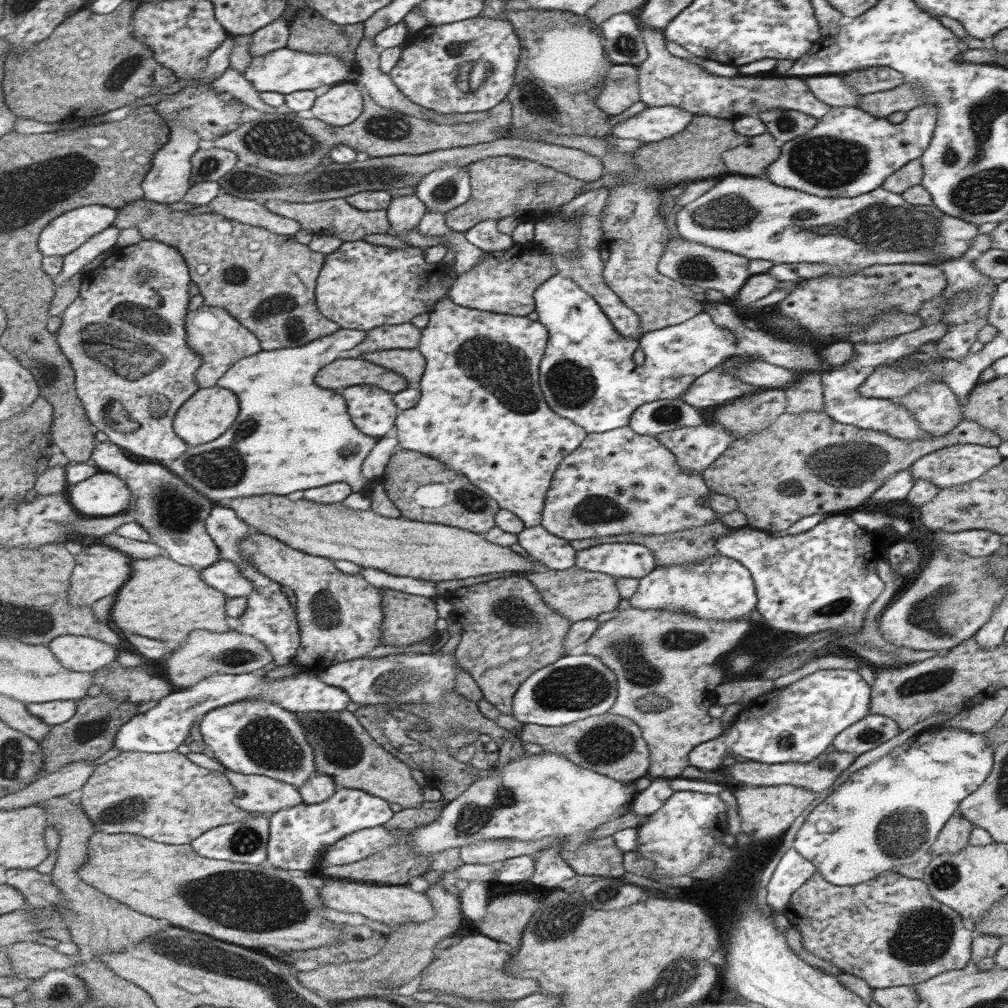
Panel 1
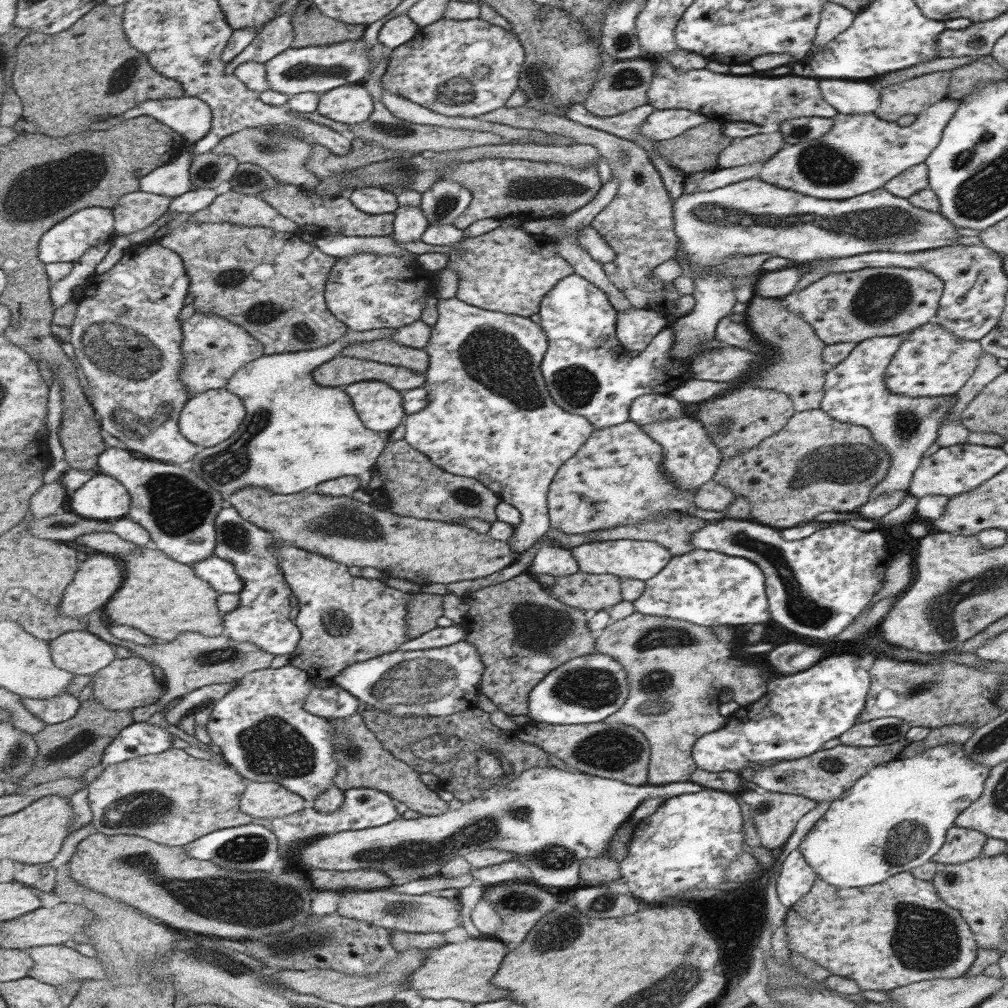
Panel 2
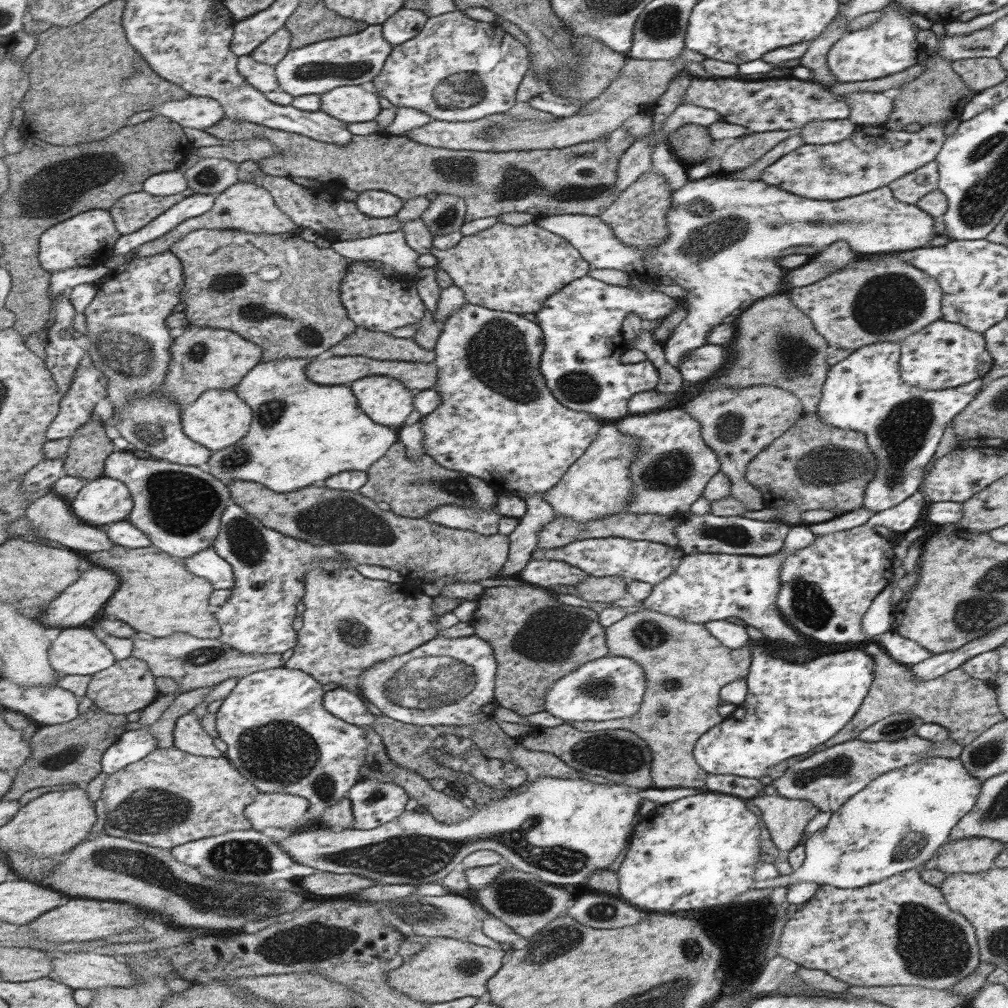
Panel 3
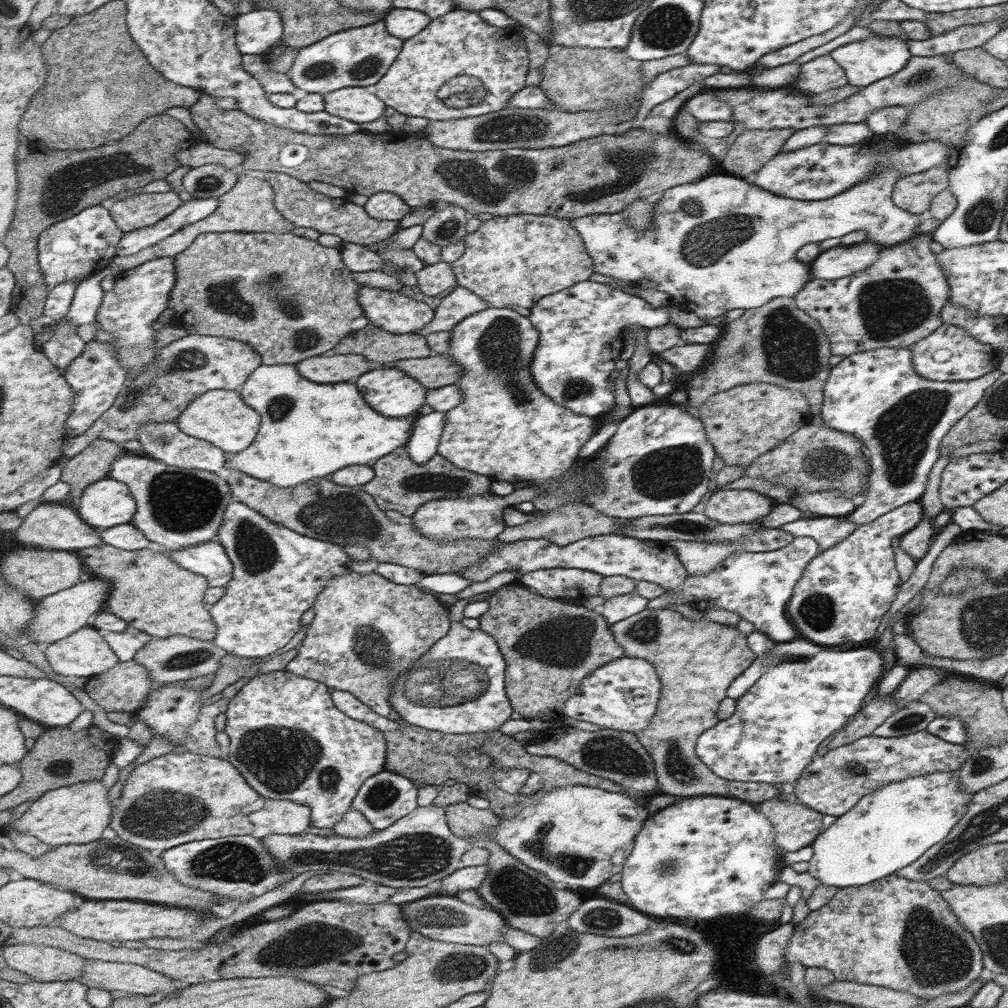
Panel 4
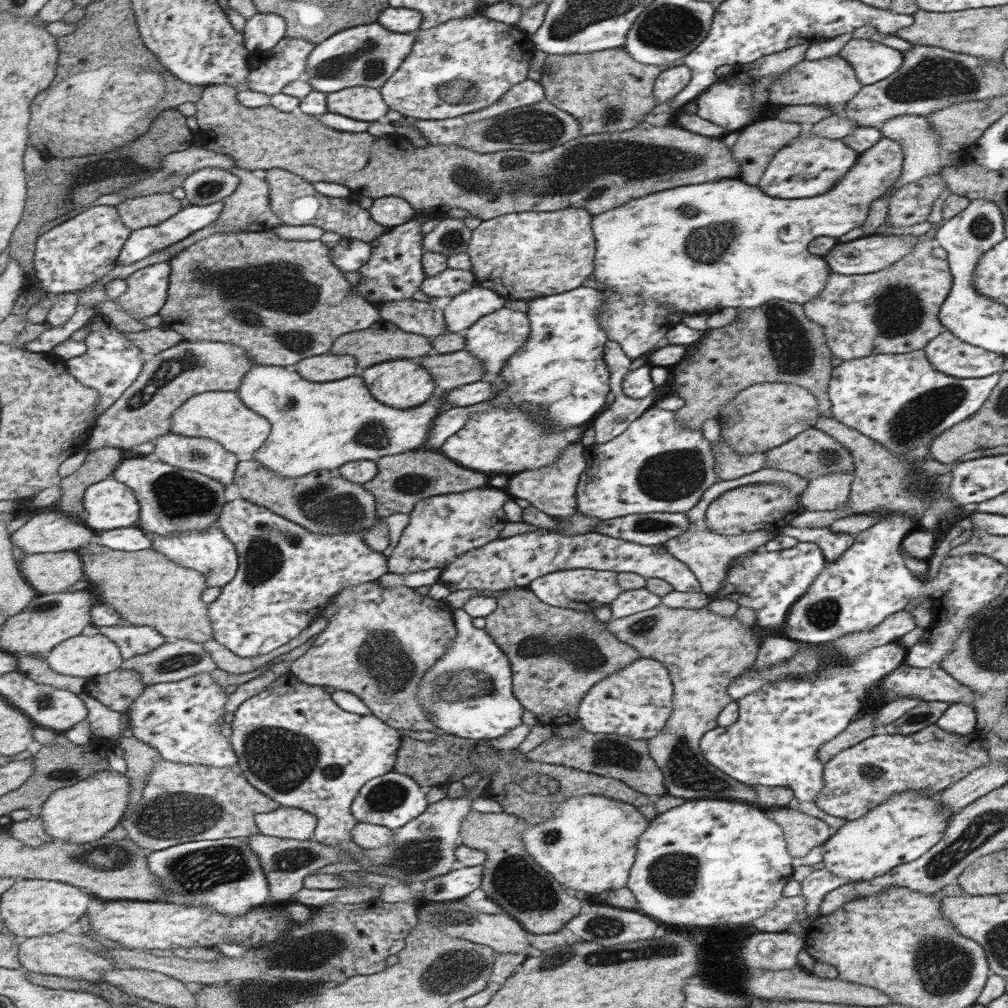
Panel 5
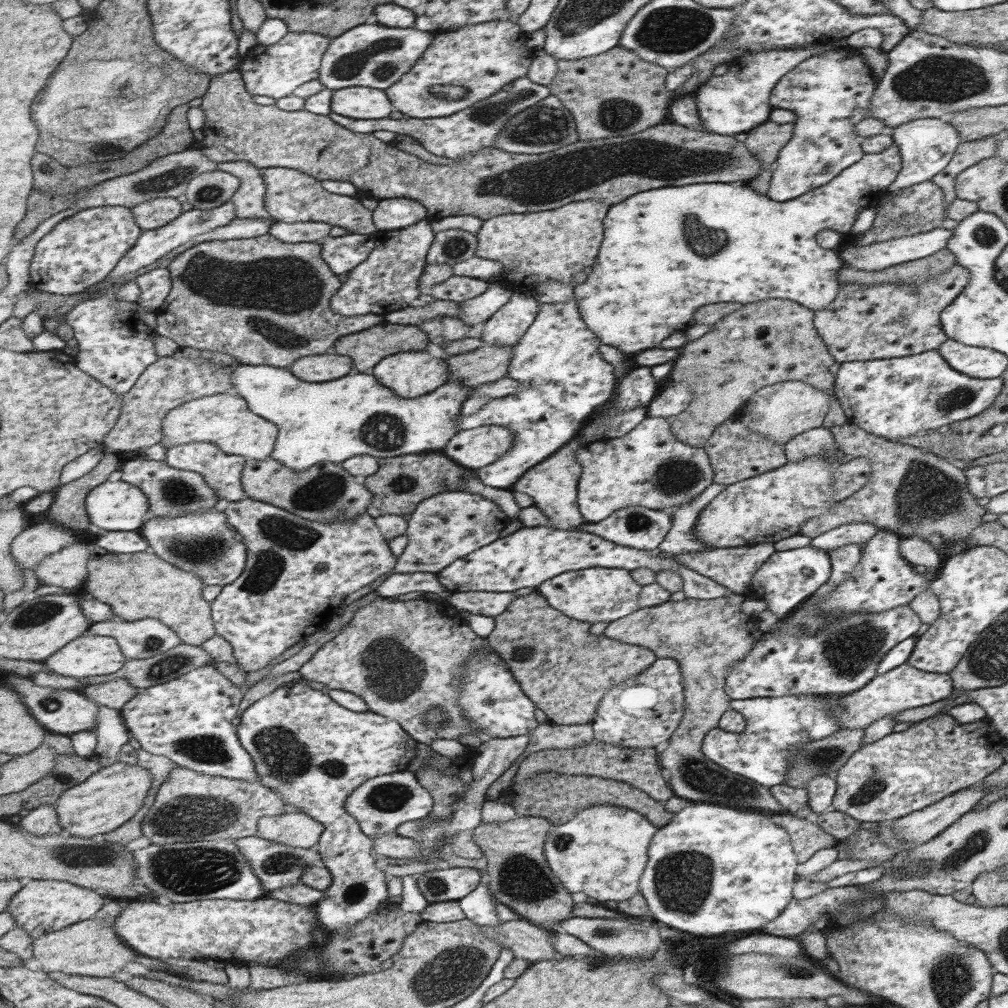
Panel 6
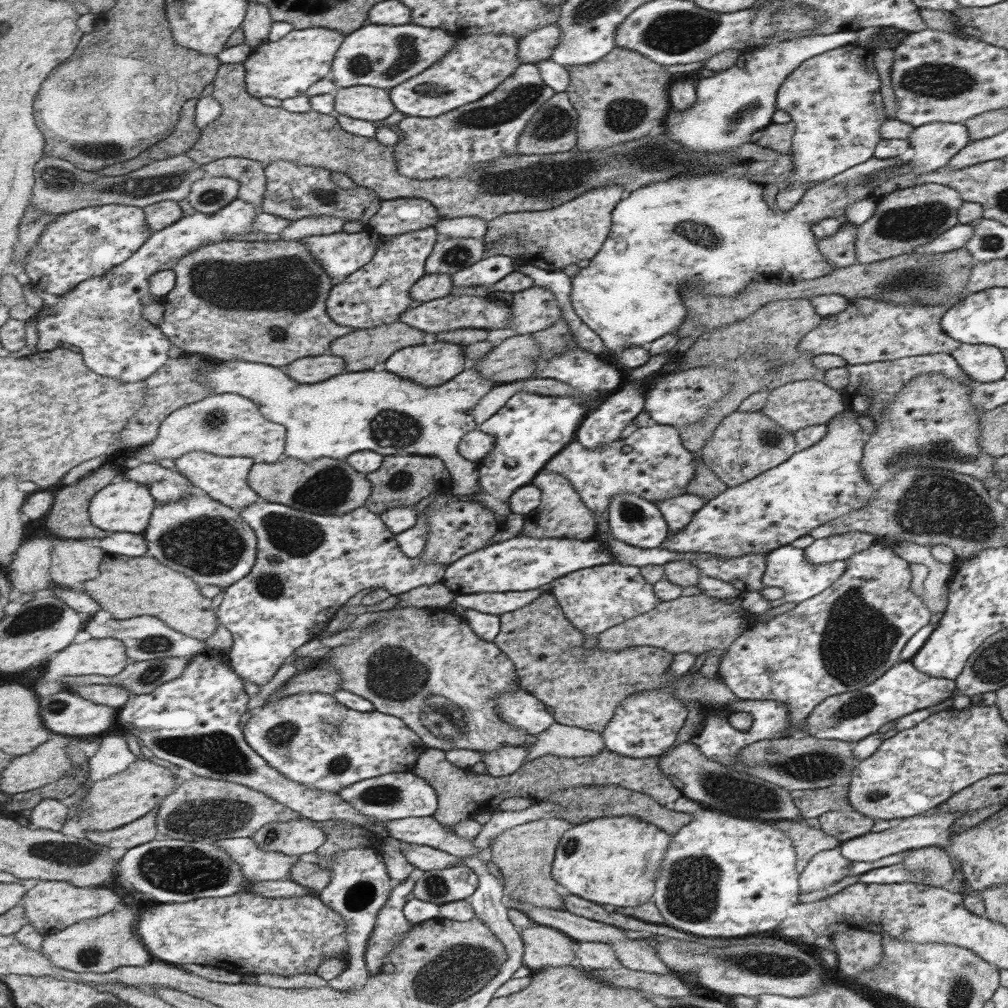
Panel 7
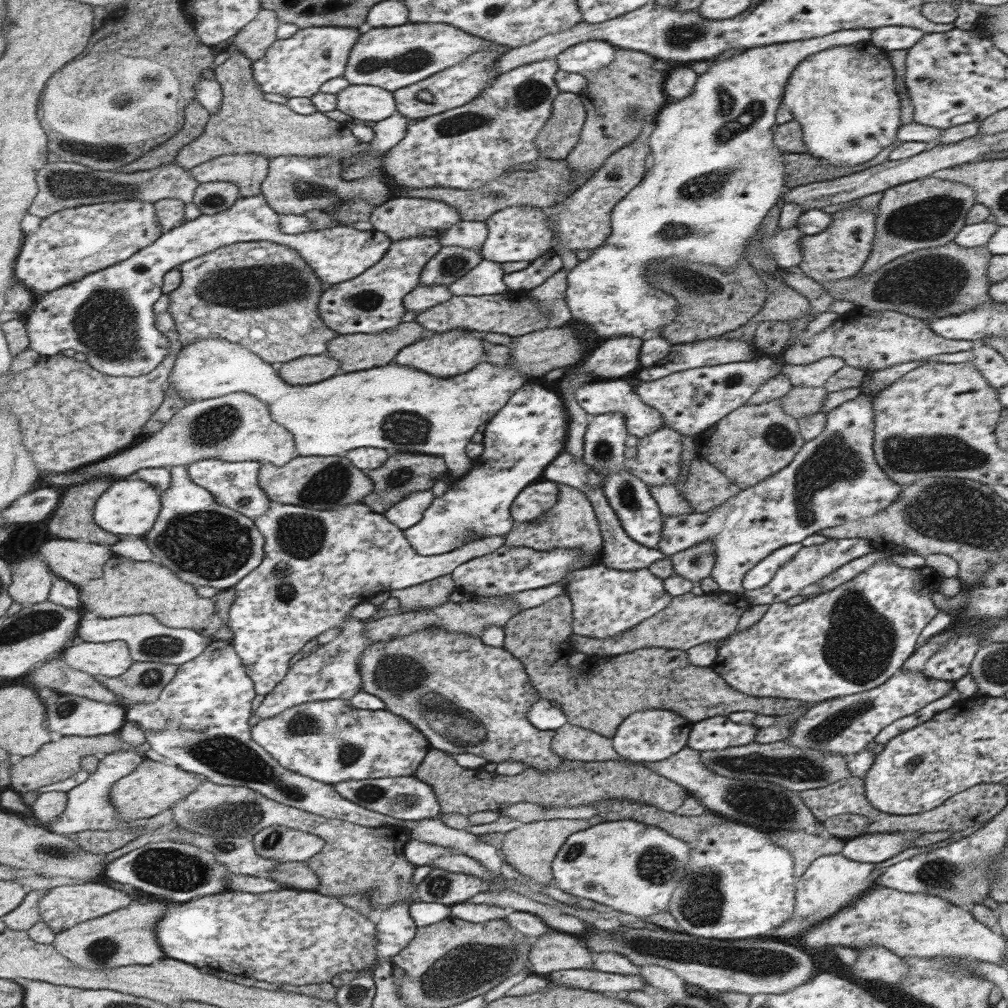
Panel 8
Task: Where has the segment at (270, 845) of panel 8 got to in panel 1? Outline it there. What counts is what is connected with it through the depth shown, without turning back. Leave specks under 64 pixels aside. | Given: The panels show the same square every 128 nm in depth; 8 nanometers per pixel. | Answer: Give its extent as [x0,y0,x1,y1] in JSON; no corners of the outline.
[229,772,304,814]

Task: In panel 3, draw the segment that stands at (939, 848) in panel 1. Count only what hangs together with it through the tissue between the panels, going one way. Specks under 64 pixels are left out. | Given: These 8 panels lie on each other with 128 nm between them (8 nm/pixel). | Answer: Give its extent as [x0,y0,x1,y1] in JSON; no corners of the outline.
[933,838,1005,874]

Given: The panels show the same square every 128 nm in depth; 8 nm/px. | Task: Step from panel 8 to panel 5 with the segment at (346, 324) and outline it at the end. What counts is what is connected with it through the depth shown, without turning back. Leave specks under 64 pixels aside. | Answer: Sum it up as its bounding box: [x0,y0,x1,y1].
[350,219,425,306]

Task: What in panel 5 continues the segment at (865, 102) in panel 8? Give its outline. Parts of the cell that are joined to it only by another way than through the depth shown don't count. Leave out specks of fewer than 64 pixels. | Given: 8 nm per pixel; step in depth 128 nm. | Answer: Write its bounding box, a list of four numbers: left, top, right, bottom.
[756,55,862,198]

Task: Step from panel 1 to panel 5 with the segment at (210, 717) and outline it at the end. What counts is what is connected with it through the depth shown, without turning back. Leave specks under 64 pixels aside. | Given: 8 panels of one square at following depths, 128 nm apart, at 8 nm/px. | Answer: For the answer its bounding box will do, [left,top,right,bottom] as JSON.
[229,672,402,850]

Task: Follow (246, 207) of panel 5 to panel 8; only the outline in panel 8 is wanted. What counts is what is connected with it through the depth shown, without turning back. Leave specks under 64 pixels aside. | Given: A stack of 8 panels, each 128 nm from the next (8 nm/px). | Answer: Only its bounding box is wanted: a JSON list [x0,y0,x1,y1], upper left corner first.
[190,154,271,196]

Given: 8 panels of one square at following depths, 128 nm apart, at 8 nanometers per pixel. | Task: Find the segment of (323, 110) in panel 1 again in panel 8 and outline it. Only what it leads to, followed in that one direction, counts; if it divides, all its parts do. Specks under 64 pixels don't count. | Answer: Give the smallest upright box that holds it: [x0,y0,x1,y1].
[338,85,397,122]

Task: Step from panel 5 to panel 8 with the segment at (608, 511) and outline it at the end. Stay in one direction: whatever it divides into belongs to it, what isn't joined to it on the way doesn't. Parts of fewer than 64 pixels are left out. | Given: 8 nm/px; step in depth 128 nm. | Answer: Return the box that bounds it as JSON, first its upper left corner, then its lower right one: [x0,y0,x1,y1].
[541,426,682,493]

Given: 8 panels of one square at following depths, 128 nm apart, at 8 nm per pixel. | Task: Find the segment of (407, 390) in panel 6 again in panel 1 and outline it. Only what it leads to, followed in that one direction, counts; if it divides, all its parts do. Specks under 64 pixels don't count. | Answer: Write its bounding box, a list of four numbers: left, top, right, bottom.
[340,298,585,528]

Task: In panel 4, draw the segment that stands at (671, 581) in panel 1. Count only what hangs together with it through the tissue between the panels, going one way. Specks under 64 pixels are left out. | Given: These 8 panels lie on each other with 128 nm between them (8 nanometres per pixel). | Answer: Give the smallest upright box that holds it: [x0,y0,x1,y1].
[664,537,821,642]

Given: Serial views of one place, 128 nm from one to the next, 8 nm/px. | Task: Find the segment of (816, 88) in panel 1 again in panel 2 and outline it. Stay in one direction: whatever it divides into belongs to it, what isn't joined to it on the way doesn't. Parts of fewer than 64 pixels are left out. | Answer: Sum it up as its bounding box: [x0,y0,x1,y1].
[818,79,878,115]

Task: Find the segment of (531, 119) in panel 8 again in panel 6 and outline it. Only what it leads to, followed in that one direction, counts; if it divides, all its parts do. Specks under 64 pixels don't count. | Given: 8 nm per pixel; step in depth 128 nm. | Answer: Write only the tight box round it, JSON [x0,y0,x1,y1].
[330,76,550,159]

